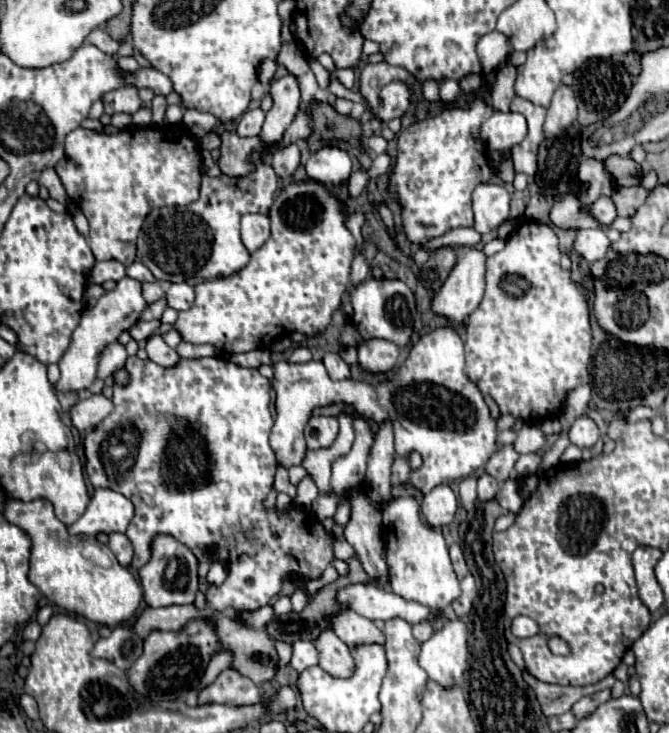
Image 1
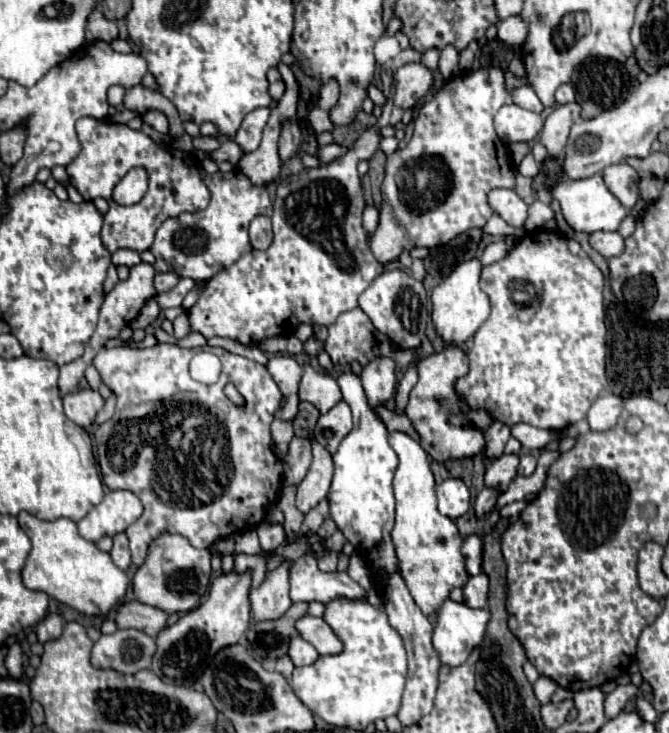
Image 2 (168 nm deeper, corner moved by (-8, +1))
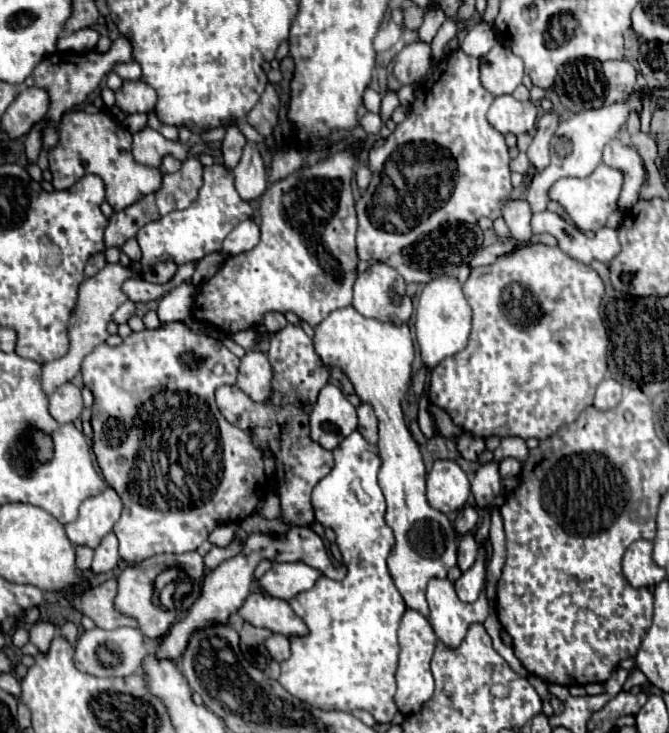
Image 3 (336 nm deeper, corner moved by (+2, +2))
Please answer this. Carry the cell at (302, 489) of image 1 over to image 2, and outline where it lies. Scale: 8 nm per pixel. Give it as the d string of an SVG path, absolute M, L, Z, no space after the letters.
M317 440L311 442L313 442L313 464L297 490L297 508L303 514L315 508L327 496L331 486L331 476L333 476L331 454Z

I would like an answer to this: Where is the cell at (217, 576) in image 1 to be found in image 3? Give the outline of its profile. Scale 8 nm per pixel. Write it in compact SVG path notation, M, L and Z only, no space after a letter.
M221 525L217 527L211 535L209 535L209 541L217 547L227 547L231 541L235 541L235 525Z

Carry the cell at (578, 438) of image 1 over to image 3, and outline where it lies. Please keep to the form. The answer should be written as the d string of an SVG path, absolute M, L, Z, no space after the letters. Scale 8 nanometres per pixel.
M605 379L597 387L593 405L597 409L601 409L601 411L607 411L607 409L617 407L617 403L621 401L621 397L623 397L623 385L617 383L615 379Z

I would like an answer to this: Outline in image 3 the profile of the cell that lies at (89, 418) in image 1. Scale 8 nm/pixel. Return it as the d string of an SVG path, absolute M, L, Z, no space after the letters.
M63 383L49 397L49 413L59 423L71 423L79 419L81 411L83 411L81 389L77 389L73 383Z

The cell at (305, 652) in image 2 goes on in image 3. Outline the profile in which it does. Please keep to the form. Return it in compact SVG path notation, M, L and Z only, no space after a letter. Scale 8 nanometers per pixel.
M273 633L273 635L269 635L269 639L265 639L265 647L267 647L267 651L269 651L269 655L275 659L275 661L285 661L289 655L291 655L291 651L289 651L289 639L285 637L285 635L277 635L277 633Z

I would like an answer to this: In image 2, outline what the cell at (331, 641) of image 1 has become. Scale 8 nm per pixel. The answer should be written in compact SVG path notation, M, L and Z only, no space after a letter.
M303 616L301 620L297 620L297 630L309 644L317 648L321 656L343 652L343 642L339 640L339 636L335 636L335 632L331 632L331 626L323 618Z

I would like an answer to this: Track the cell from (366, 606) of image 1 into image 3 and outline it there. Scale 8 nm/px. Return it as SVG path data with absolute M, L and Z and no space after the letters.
M273 563L273 567L257 579L257 585L271 597L289 601L301 591L307 591L323 573L305 563Z

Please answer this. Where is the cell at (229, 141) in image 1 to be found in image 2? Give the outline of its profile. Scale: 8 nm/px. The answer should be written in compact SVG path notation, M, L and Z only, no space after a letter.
M225 140L225 142L221 144L221 148L217 148L215 152L211 152L211 158L213 158L215 162L225 162L225 160L227 160L227 162L231 162L233 166L237 166L243 154L245 154L245 152L239 148L239 144L235 144L235 140Z

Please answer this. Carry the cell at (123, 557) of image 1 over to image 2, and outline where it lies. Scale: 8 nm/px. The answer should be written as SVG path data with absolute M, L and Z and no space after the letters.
M121 532L121 534L115 534L113 536L113 548L111 548L111 558L113 562L121 568L121 570L127 570L131 566L131 552L129 552L129 540L127 536Z

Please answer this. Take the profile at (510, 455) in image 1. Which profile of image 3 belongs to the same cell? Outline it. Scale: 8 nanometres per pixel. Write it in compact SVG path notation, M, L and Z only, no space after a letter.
M485 463L477 469L475 479L471 483L473 497L477 501L479 509L485 509L499 493L501 493L501 475L499 475L499 465L497 463Z

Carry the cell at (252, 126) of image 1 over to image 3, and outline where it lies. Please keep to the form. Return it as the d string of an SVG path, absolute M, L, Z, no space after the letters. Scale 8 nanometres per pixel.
M229 127L227 133L225 133L225 139L221 141L221 153L223 153L223 167L225 169L233 169L237 167L239 159L241 159L241 153L243 153L243 147L247 143L245 135L237 129L237 127Z

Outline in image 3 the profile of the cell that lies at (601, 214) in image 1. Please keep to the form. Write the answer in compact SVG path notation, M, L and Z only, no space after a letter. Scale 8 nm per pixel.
M619 137L611 139L603 151L603 163L625 171L625 183L619 197L619 209L625 211L639 201L639 189L643 183L643 163L637 151L629 145L623 145Z

